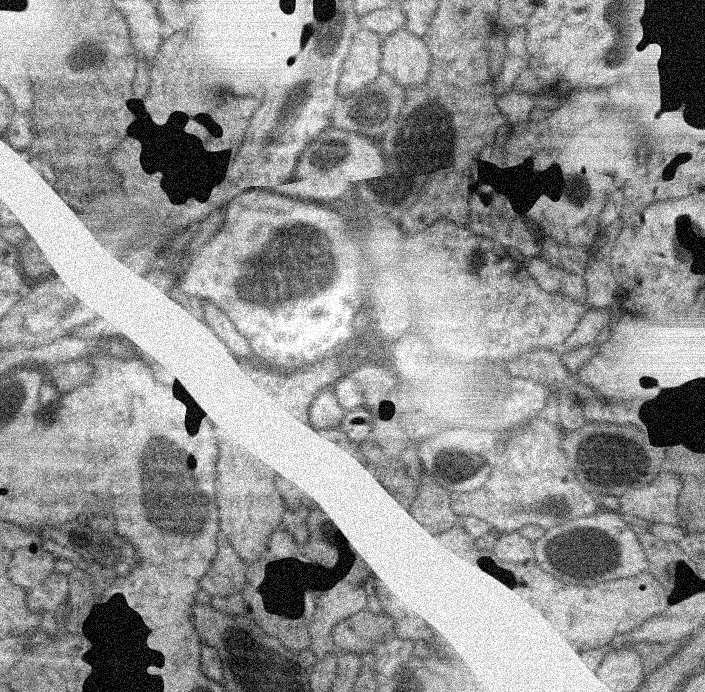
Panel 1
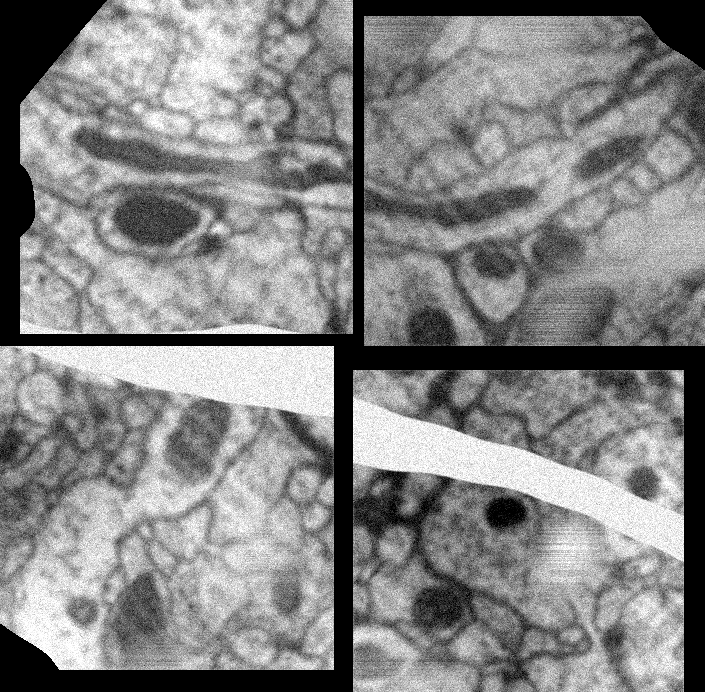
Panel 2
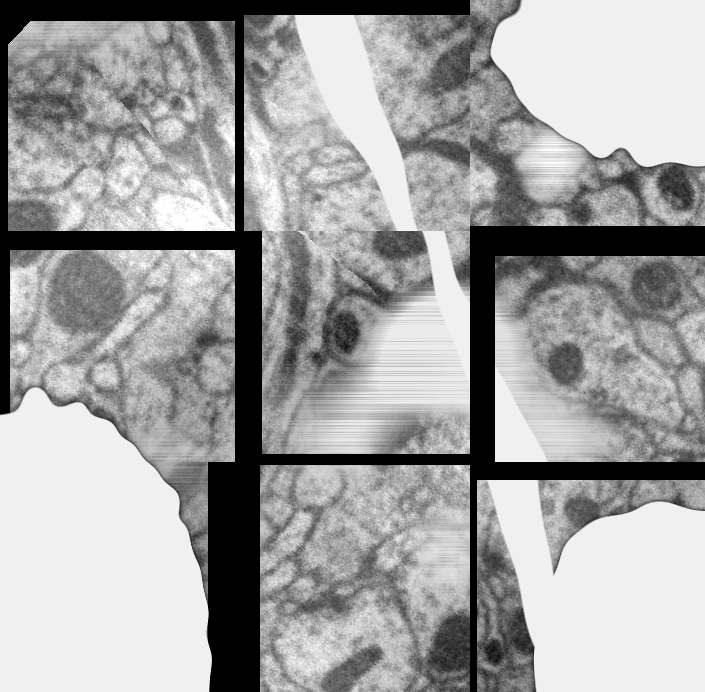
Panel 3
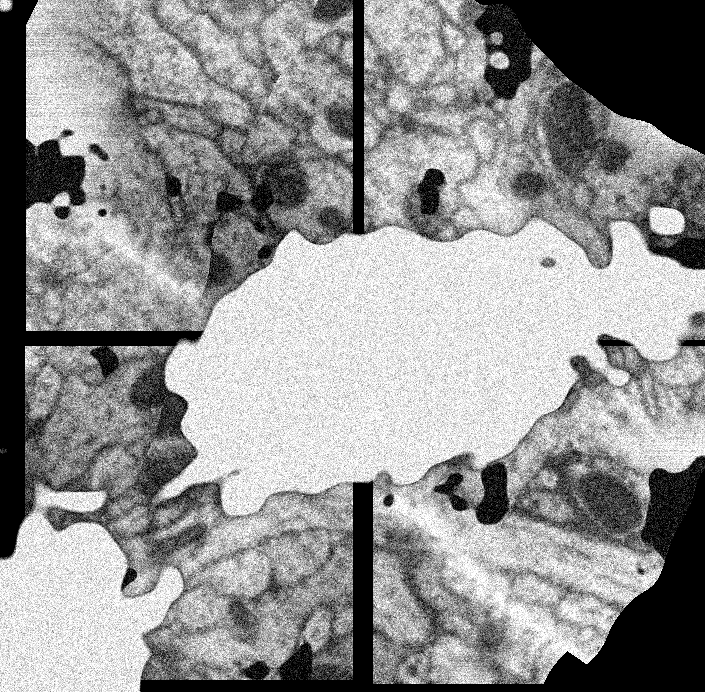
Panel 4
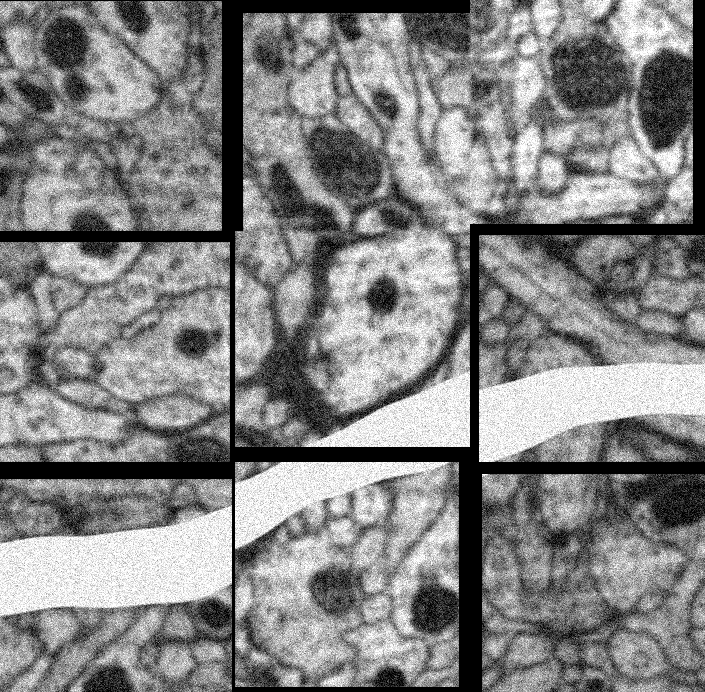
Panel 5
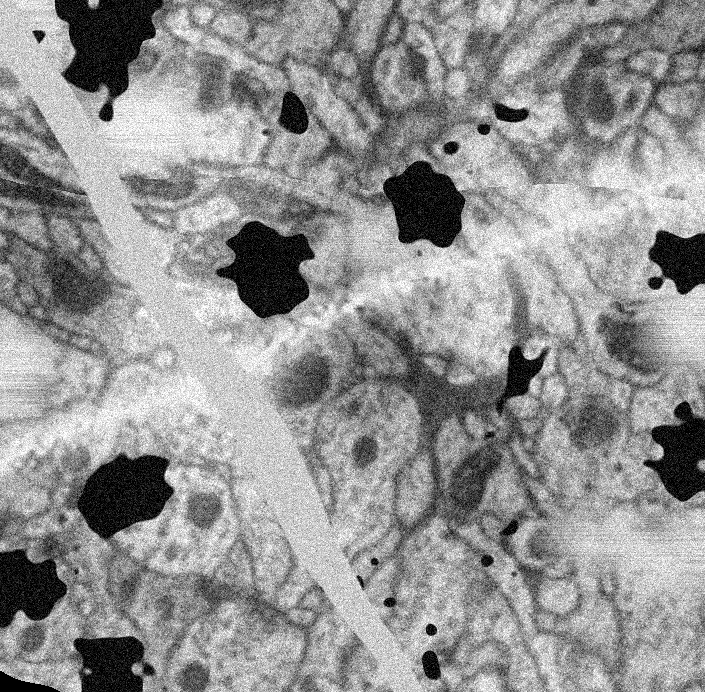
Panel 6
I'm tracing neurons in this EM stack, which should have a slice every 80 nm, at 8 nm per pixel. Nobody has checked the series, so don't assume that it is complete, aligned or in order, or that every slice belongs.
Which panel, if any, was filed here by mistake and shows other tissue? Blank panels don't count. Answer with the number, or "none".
none

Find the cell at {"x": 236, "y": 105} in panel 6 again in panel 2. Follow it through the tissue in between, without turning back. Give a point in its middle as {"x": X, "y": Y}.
{"x": 489, "y": 144}

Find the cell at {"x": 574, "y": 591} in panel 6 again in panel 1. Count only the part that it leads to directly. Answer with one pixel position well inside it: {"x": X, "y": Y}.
{"x": 511, "y": 549}

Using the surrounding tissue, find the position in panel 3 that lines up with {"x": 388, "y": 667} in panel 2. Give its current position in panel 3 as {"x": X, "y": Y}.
{"x": 680, "y": 201}

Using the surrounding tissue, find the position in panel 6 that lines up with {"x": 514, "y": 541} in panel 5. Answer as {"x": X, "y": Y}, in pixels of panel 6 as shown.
{"x": 609, "y": 257}

